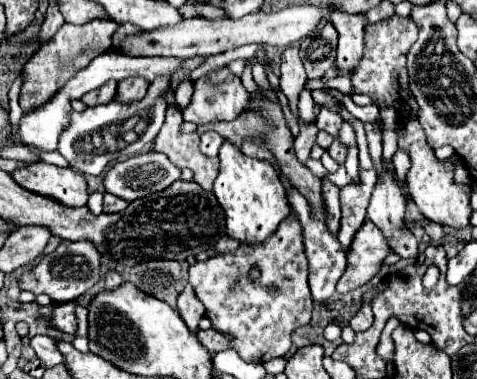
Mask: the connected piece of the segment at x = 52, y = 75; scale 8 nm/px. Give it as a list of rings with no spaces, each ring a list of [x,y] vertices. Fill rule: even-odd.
[[[92,20],[84,26],[74,26],[74,24],[64,24],[52,40],[48,40],[40,52],[36,52],[30,62],[24,66],[24,86],[20,92],[20,106],[24,112],[44,104],[50,100],[52,92],[62,88],[80,68],[86,68],[88,62],[98,56],[100,52],[108,52],[112,46],[112,34],[116,32],[118,24],[114,20]]]

